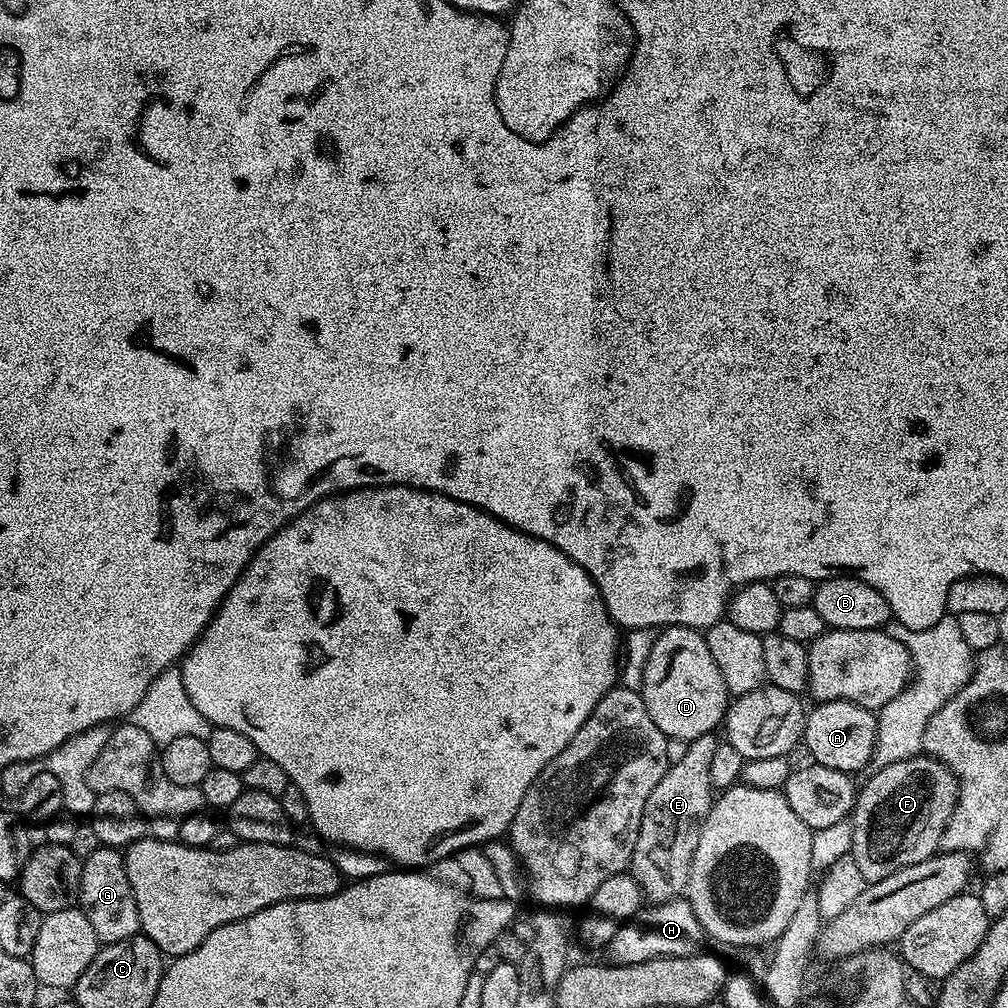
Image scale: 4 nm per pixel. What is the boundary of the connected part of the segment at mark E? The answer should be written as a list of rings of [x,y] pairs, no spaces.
[[[712,734],[689,740],[683,759],[669,763],[666,774],[662,774],[662,782],[658,782],[658,786],[654,786],[654,790],[650,793],[650,798],[646,798],[646,806],[638,830],[638,842],[634,846],[632,855],[630,874],[638,882],[638,886],[644,889],[645,897],[652,904],[675,900],[687,893],[690,866],[694,862],[694,850],[698,850],[698,834],[702,834],[706,814],[712,808],[714,799],[714,789],[710,782],[710,761],[717,743],[717,737]]]

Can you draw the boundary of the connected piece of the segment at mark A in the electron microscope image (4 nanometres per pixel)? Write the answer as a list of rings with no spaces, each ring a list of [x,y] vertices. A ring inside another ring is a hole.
[[[826,700],[815,705],[816,709],[807,713],[804,722],[803,747],[808,747],[808,752],[815,763],[830,766],[830,770],[842,770],[849,774],[857,774],[864,767],[872,764],[872,755],[876,749],[876,718],[877,713],[870,708],[863,708],[854,702],[845,700]]]

